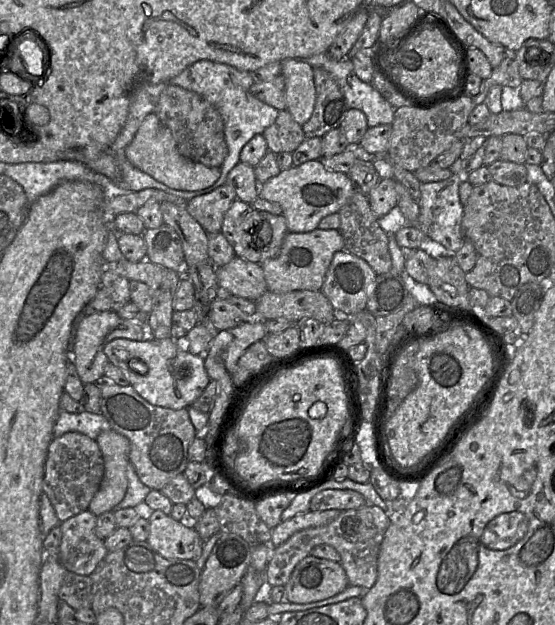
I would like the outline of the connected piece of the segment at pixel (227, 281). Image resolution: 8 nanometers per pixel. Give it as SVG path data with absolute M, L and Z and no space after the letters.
M237 256L226 265L216 267L216 275L225 295L257 301L268 291L262 265Z

